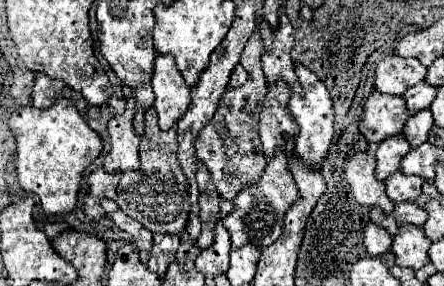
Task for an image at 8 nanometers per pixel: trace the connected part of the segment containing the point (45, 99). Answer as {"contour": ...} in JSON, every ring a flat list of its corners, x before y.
{"contour":[[36,75,34,91,32,91,32,105,36,109,46,109,56,103,56,99,62,95,64,83,60,79,50,79,46,75]]}

